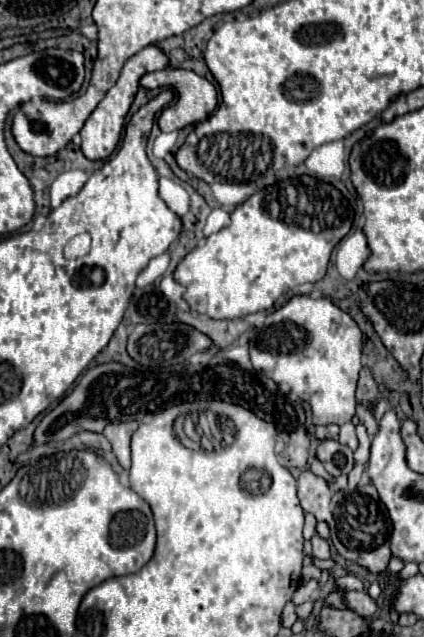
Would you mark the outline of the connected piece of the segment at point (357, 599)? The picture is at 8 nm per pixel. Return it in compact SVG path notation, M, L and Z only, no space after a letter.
M347 591L345 603L349 609L353 609L355 613L359 613L365 619L369 619L377 611L377 603L367 595L367 591Z

